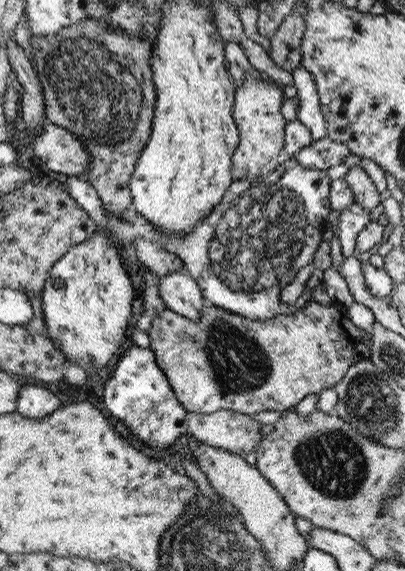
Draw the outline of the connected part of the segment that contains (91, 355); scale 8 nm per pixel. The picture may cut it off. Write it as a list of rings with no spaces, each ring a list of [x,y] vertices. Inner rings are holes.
[[[93,232],[86,240],[71,246],[48,271],[41,292],[41,309],[47,335],[65,356],[65,360],[82,365],[89,377],[96,374],[96,371],[89,372],[91,366],[100,370],[120,348],[135,293],[128,279],[127,268],[122,265],[118,256],[120,246],[116,245],[116,241]]]

